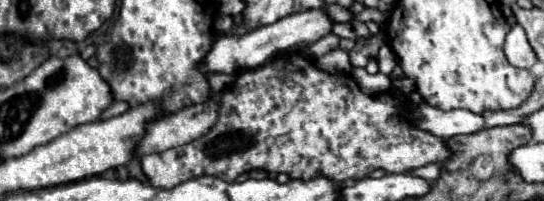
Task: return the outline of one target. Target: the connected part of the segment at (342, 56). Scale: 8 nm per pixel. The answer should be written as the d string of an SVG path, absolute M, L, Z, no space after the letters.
M333 49L331 53L319 57L317 67L325 69L327 73L351 73L351 63L349 63L349 55L343 49Z

